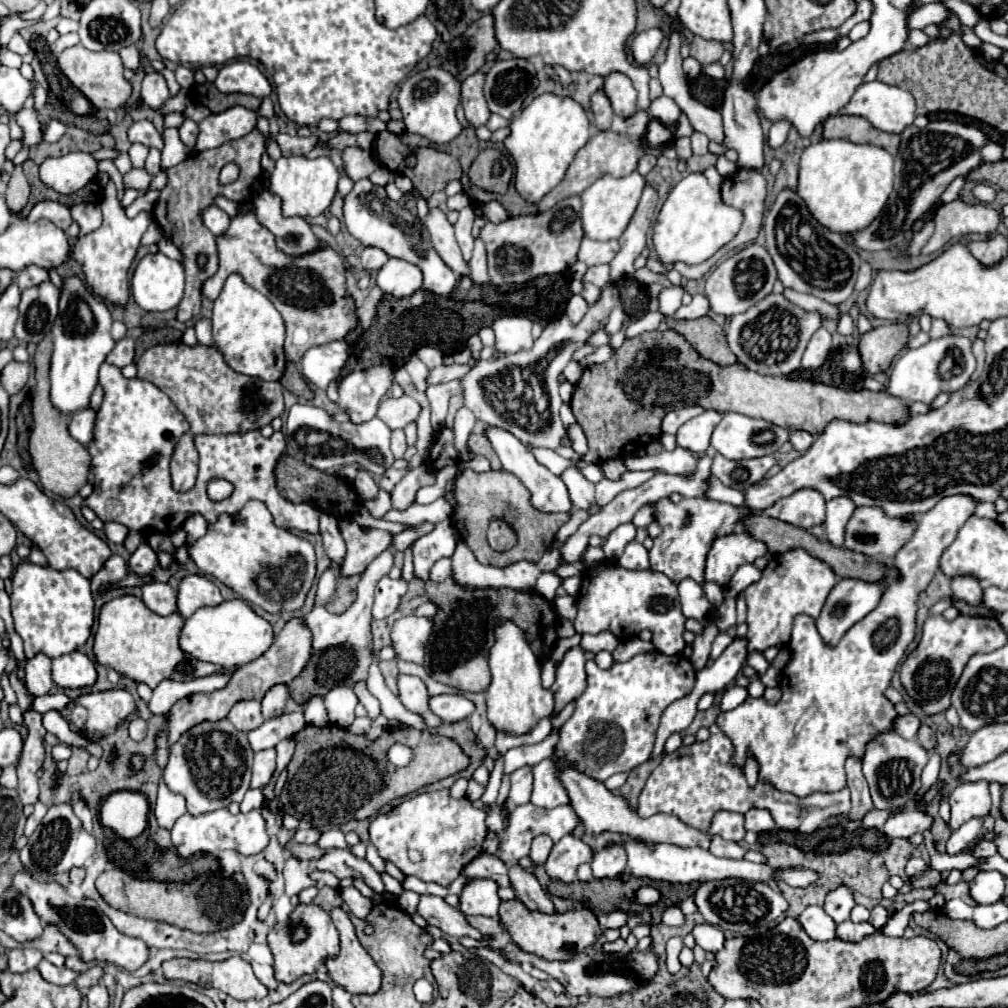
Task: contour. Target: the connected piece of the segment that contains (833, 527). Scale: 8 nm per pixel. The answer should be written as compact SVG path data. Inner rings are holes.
M832 498L826 504L826 536L834 546L844 544L844 528L854 512L854 502L850 498Z

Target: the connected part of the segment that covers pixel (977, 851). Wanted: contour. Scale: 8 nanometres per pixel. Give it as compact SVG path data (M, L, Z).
M988 840L976 844L976 848L974 848L974 856L988 858L988 856L994 856L994 854L998 854L998 848L994 846L994 842L988 842Z

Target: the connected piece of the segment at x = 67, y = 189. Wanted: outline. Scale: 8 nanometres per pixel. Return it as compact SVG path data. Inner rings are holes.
M70 152L60 158L48 158L40 164L40 178L48 188L70 195L83 188L98 174L92 154Z

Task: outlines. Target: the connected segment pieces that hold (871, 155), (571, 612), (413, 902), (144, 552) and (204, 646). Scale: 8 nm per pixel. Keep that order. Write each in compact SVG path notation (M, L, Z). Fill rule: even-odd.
M820 140L818 144L810 144L802 154L800 174L798 174L798 194L806 202L812 216L822 226L826 226L832 232L850 234L850 232L870 226L870 222L884 208L884 204L892 192L892 184L894 184L894 168L892 166L894 166L894 158L878 146L854 144L850 140Z
M562 596L554 600L556 614L564 620L572 620L576 616L576 598L574 596Z
M405 890L398 899L399 908L409 915L416 914L416 906L418 905L419 897L417 893Z
M142 542L128 560L128 566L134 574L150 574L156 568L156 564L158 564L158 554L148 546L148 542Z
M230 600L212 608L200 608L190 618L186 618L180 632L180 648L186 654L202 662L222 666L226 670L240 668L260 658L270 648L272 640L272 626L264 618L260 618L244 600Z

